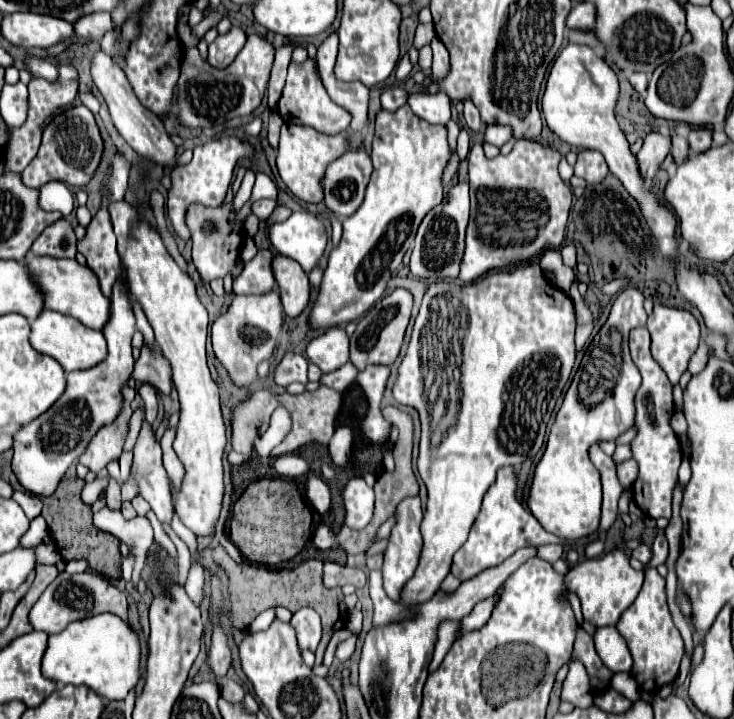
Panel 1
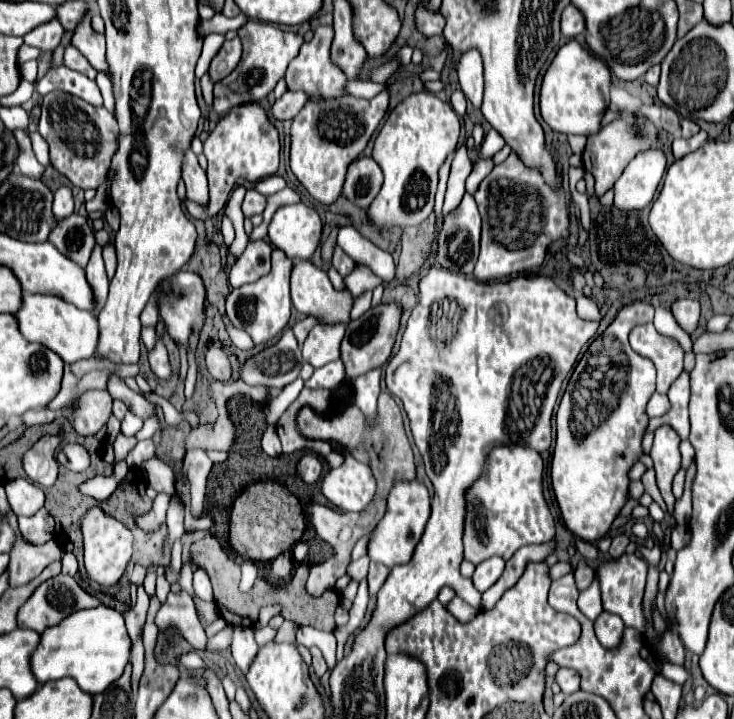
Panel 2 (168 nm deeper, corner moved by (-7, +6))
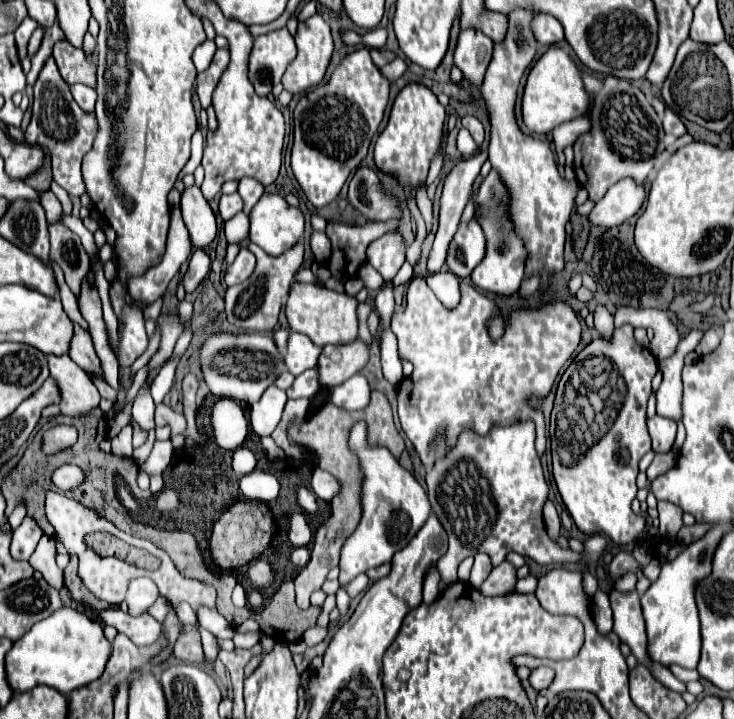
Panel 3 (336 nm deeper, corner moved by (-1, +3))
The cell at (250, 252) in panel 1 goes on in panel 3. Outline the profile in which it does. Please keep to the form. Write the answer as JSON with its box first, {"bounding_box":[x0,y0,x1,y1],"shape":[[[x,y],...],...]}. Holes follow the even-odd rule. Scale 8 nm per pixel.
{"bounding_box":[224,212,249,244],"shape":[[[239,212],[224,223],[224,233],[229,244],[238,243],[248,237],[249,219],[246,214]]]}

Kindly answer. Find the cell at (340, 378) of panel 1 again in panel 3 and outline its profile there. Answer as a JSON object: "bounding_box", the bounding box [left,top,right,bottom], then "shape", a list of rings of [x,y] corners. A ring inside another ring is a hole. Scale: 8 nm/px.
{"bounding_box":[287,368,321,398],"shape":[[[311,368],[299,374],[291,384],[291,388],[287,388],[287,398],[313,398],[319,388],[321,386],[317,382],[317,370]]]}

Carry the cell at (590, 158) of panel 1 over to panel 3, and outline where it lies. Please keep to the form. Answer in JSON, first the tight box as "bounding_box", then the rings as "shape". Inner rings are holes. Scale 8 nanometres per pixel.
{"bounding_box":[573,76,665,202],"shape":[[[605,76],[603,88],[595,94],[591,106],[591,130],[581,134],[573,144],[577,182],[589,192],[591,202],[599,202],[609,186],[621,178],[633,178],[637,184],[645,182],[657,158],[665,150],[661,118],[649,108],[643,92],[627,80]]]}

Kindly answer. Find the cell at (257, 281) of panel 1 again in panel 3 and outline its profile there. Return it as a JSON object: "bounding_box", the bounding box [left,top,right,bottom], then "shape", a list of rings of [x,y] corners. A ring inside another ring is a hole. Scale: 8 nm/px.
{"bounding_box":[225,248,255,286],"shape":[[[241,248],[235,262],[225,272],[225,284],[227,286],[241,284],[253,274],[253,270],[255,270],[255,256],[247,248]]]}

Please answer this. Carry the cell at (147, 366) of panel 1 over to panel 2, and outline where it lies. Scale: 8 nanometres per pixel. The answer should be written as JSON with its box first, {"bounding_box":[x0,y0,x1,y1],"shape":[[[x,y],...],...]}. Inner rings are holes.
{"bounding_box":[47,357,139,411],"shape":[[[97,357],[65,365],[61,391],[47,407],[59,411],[87,389],[107,389],[107,377],[111,373],[115,373],[121,379],[135,377],[139,373],[139,365],[113,365]]]}

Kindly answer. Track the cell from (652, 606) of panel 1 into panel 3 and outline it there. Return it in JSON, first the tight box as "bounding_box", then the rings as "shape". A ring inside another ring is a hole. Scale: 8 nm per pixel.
{"bounding_box":[669,666,699,682],"shape":[[[671,666],[669,668],[677,680],[681,682],[691,682],[691,680],[699,680],[699,672],[697,670],[687,670],[687,668],[681,668],[681,666]]]}

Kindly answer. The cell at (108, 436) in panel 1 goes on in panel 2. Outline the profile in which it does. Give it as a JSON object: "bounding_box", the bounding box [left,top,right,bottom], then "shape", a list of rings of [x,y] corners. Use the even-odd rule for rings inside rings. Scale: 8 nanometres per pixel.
{"bounding_box":[69,391,113,437],"shape":[[[87,391],[79,397],[77,405],[69,409],[69,419],[75,425],[75,431],[83,437],[99,433],[109,417],[113,415],[113,399],[107,391]]]}

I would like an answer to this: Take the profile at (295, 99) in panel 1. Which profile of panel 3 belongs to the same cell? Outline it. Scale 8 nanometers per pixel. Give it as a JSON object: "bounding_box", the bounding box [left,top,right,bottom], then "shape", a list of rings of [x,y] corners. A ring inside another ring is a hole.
{"bounding_box":[283,14,333,94],"shape":[[[319,14],[299,22],[295,44],[297,58],[287,66],[287,72],[283,74],[283,86],[291,94],[301,94],[323,82],[329,58],[333,54],[329,24]]]}

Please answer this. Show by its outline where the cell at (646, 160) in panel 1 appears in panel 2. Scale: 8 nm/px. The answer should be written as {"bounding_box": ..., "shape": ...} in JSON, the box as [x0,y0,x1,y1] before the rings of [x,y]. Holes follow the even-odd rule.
{"bounding_box":[615,149,667,209],"shape":[[[647,149],[633,157],[615,183],[615,205],[619,209],[643,209],[651,203],[665,173],[667,159],[661,149]]]}

